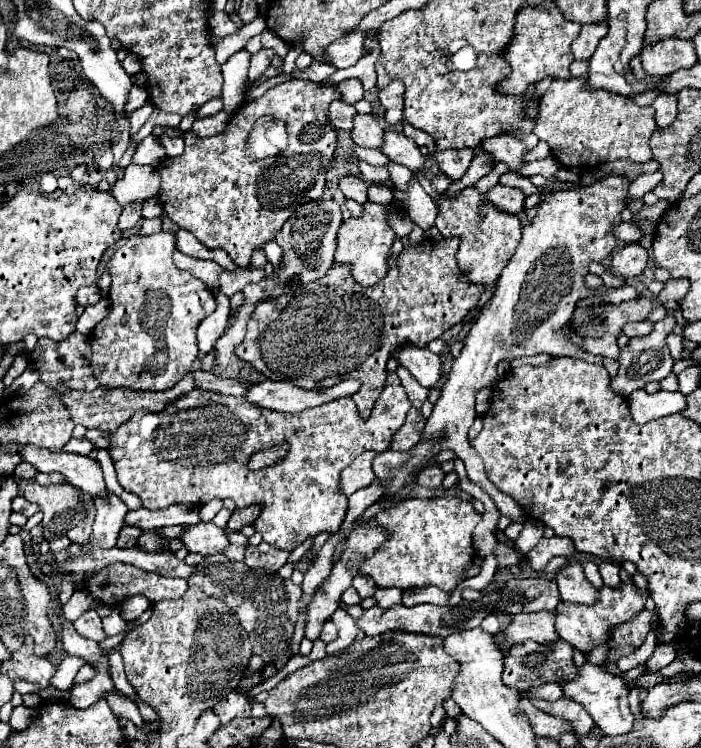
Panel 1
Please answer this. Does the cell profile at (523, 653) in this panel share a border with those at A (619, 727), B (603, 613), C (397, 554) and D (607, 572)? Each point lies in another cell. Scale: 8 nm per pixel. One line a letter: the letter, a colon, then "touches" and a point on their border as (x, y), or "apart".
A: touches (574, 679)
B: touches (567, 642)
C: apart
D: apart

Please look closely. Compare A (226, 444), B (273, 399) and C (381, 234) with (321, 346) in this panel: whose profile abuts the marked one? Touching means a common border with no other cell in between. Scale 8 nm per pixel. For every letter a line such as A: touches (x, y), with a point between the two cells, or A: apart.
A: touches (374, 403)
B: touches (319, 389)
C: touches (357, 280)

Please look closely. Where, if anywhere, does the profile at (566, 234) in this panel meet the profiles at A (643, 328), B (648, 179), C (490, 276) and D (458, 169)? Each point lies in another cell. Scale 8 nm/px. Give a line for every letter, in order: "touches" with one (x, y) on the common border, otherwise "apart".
A: apart
B: touches (625, 194)
C: touches (511, 255)
D: apart

